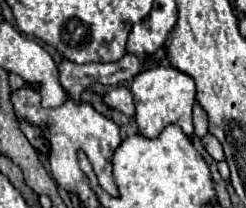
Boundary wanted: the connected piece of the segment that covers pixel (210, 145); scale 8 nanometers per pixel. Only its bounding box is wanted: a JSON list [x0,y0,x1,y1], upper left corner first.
[201,134,223,162]

